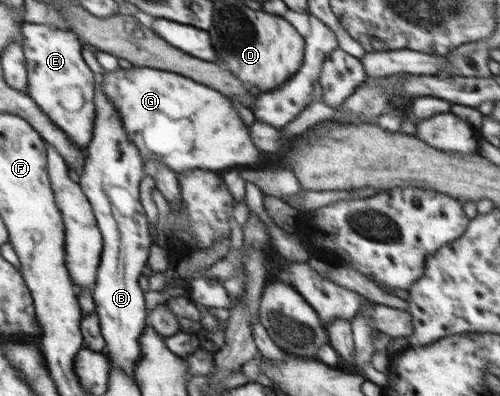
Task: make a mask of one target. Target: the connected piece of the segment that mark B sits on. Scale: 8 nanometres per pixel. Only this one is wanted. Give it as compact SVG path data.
M95 83L95 122L92 140L86 148L86 163L83 171L79 174L79 184L86 194L91 208L93 209L97 226L103 237L103 250L96 275L96 283L93 289L93 302L95 312L99 315L99 324L105 344L104 352L108 359L113 361L122 371L134 375L134 368L138 359L141 358L141 347L139 339L142 330L145 329L144 317L146 308L144 303L144 292L139 286L139 280L143 276L143 269L147 265L150 246L150 231L148 230L148 219L144 213L144 208L140 204L140 183L146 175L143 157L139 154L138 148L130 142L126 130L121 124L121 117L113 106L113 103L105 96L101 90L101 84Z

